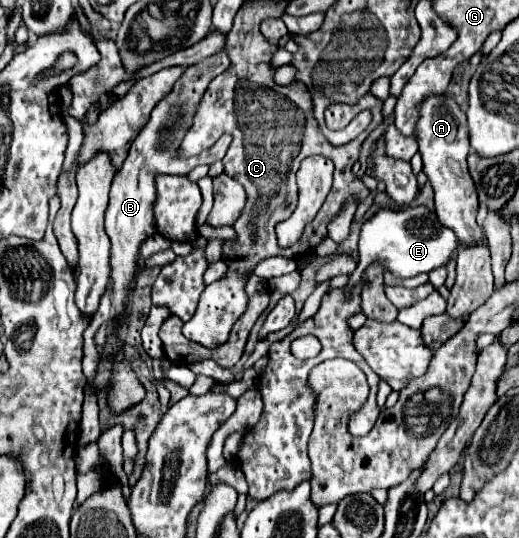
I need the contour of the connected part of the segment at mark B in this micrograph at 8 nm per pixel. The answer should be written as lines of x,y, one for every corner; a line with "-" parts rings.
219,51
211,57
207,57
201,63
195,63
191,67
185,69
185,73
181,75
181,79
175,83
175,87
169,91
169,95
165,99
161,99
155,109
151,111
151,117
147,121
147,125
143,127
143,131
135,137
135,141
131,143
129,155
125,159
125,163
121,165
119,173
115,175
113,183
111,183
111,195
109,195
109,207
105,213
105,231
111,239
111,279
113,279
113,307
115,307
115,319
121,321
125,311
127,311
127,301
129,301
129,287
133,283
133,277
137,273
137,253
139,253
139,245
143,243
143,239
147,239
149,235
155,233
155,219
153,219
153,211
151,205
155,203
155,177
159,173
165,175
185,175
191,169
195,169
201,163
215,163
219,159
225,157
233,137
231,135
223,135
219,137
217,145
213,145
211,149
203,151
197,157
191,159
173,159
175,151
181,143
181,137
185,135
191,117
195,113
195,105
199,101
199,97
203,95
203,91
207,89
209,81
223,73
229,67
229,55
225,55
225,51

